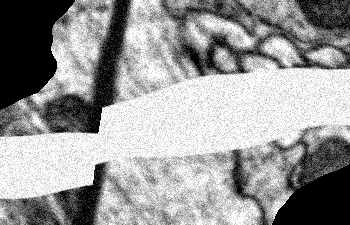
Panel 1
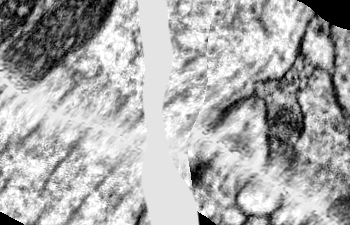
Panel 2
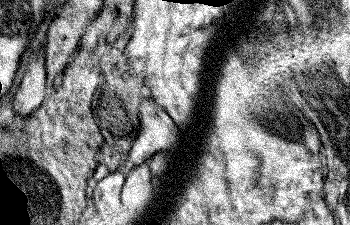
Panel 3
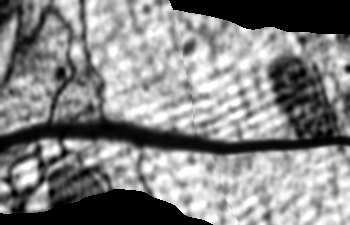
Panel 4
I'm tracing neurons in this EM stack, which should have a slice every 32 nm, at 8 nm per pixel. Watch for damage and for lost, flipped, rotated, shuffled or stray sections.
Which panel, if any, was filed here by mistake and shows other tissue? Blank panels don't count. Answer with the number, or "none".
none

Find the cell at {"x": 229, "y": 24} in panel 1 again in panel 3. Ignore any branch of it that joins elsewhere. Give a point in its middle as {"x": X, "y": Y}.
{"x": 162, "y": 133}

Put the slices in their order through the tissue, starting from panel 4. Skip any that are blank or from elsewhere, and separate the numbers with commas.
4, 1, 2, 3

